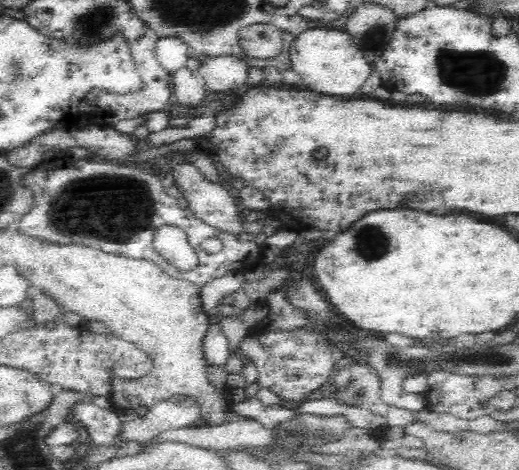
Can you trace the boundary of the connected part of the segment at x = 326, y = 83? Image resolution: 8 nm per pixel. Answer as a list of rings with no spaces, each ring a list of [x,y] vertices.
[[[321,27],[304,30],[293,39],[290,48],[290,68],[301,76],[301,83],[309,90],[327,96],[355,94],[371,74],[369,64],[365,62],[363,54],[351,42],[345,30]]]

